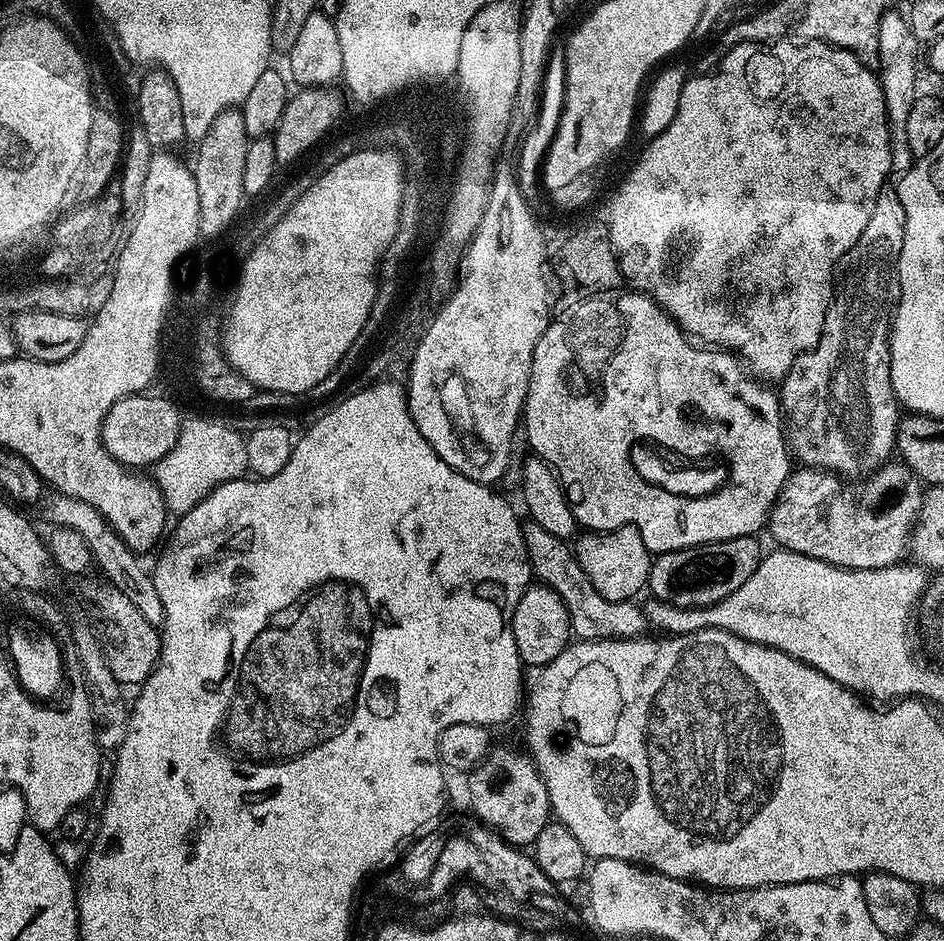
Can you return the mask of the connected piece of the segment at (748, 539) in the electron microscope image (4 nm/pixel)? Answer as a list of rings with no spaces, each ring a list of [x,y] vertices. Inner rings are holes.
[[[755,535],[739,536],[713,544],[697,544],[694,548],[661,552],[653,559],[652,569],[648,571],[647,591],[652,591],[655,599],[679,608],[714,606],[730,598],[730,594],[734,594],[734,590],[738,590],[738,586],[742,586],[750,574],[754,574],[762,559],[760,544],[756,539]]]

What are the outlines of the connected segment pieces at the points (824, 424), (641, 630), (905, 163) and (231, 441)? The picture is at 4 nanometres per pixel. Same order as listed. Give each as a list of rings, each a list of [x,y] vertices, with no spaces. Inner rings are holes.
[[[895,190],[885,191],[874,206],[870,222],[866,222],[866,230],[862,230],[858,242],[839,265],[832,305],[828,308],[816,347],[796,359],[779,385],[786,439],[793,457],[801,465],[823,468],[844,478],[863,478],[889,463],[891,456],[888,455],[893,455],[898,401],[890,382],[890,337],[900,291],[898,258],[902,254],[905,234],[906,214],[902,210],[902,198],[898,198]]]
[[[531,522],[525,523],[523,530],[528,562],[532,565],[535,579],[547,584],[556,591],[558,598],[562,598],[570,618],[573,637],[580,640],[634,640],[649,631],[650,625],[639,603],[636,605],[632,600],[607,600],[598,594],[598,590],[594,590],[569,541]]]
[[[892,10],[885,11],[878,26],[878,54],[880,63],[878,75],[882,86],[882,98],[886,98],[886,114],[890,130],[890,152],[892,154],[892,172],[903,174],[911,170],[914,157],[910,150],[910,142],[906,142],[906,118],[910,118],[910,110],[918,99],[916,92],[916,59],[921,59],[922,44],[914,38],[912,28],[903,15]]]
[[[204,416],[185,419],[180,425],[174,446],[154,465],[154,479],[164,496],[164,507],[169,513],[188,512],[218,485],[241,479],[248,472],[244,441],[243,435],[239,436],[220,420],[207,420]]]

